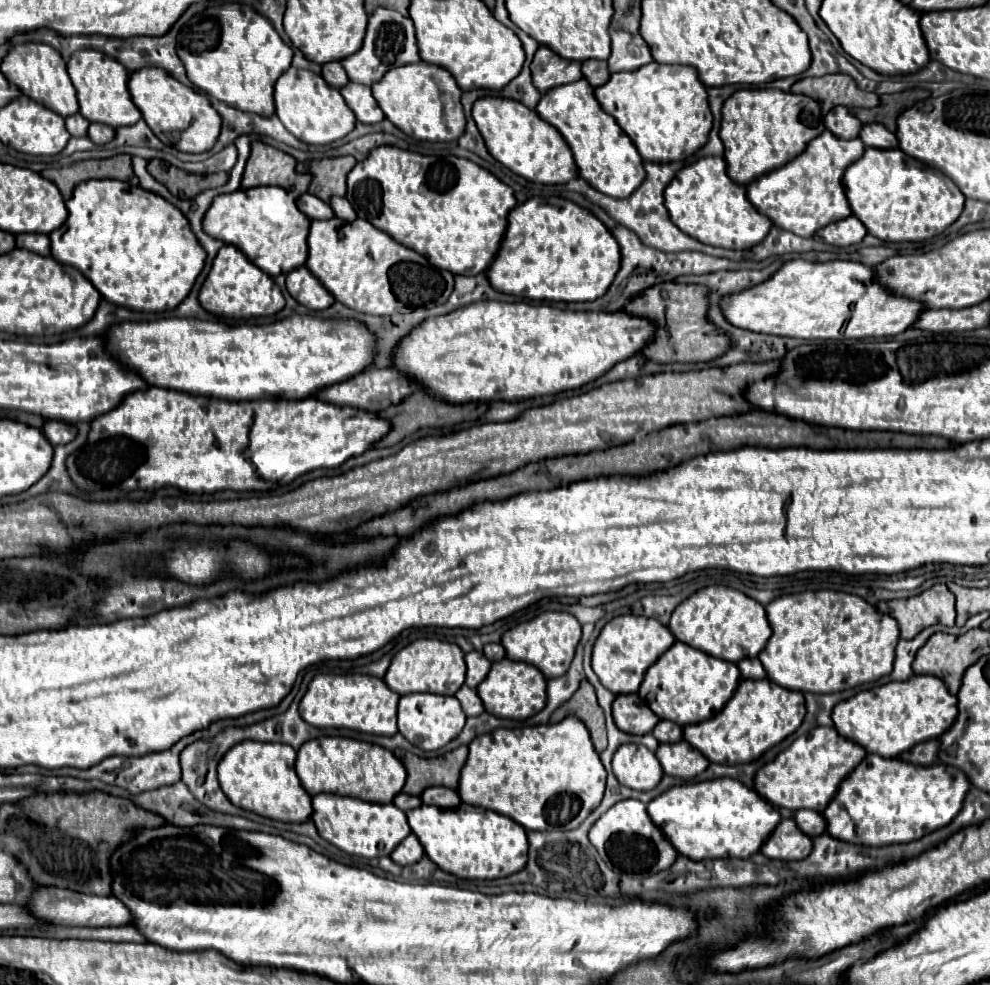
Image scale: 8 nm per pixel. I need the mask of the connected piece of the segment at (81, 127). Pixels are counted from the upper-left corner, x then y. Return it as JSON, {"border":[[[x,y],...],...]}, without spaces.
{"border":[[[80,113],[66,117],[66,129],[68,129],[68,133],[70,133],[72,137],[86,137],[88,125],[90,125],[90,123],[88,123]]]}

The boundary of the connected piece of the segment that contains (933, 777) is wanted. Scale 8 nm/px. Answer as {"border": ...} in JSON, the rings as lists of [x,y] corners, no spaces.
{"border":[[[870,753],[842,781],[836,797],[826,807],[828,833],[836,839],[870,847],[914,841],[948,825],[962,809],[968,789],[966,773],[956,767],[944,763],[934,767],[910,767],[910,763],[902,759],[884,759]]]}

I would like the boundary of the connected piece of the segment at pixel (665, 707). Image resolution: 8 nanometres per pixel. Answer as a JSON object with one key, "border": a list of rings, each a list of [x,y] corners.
{"border":[[[676,641],[648,669],[638,689],[638,695],[660,719],[672,721],[672,717],[666,715],[674,715],[674,723],[684,727],[718,715],[728,703],[728,699],[732,697],[732,693],[736,691],[738,683],[740,683],[740,671],[734,663],[710,657],[694,647],[686,647],[686,643]]]}

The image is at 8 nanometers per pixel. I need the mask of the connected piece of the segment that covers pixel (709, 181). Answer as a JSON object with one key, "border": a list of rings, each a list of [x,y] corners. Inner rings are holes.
{"border":[[[702,157],[682,167],[664,191],[666,209],[672,221],[690,237],[724,249],[750,249],[770,231],[772,221],[758,213],[746,197],[746,189],[726,175],[724,157]]]}

